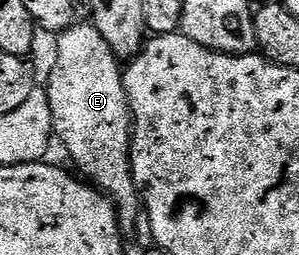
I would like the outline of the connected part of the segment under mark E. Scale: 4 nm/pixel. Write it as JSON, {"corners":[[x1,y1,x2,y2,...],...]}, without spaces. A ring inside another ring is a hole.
{"corners":[[75,22,64,33,56,37,53,64,49,80,45,83,48,99,51,103,51,116,54,137,61,142,68,154,79,166,78,173,91,181,102,193,105,193,117,209,117,224,124,237,129,238,137,230,141,221,143,203,137,186,134,184,130,168,130,140,132,138,132,118,123,72,113,49,92,23]]}

